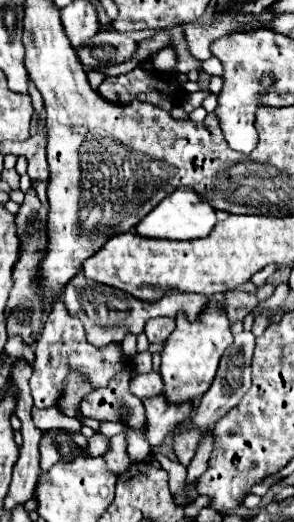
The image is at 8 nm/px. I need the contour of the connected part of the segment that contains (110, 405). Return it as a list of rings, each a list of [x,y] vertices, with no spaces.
[[[130,371],[118,373],[116,377],[112,377],[112,381],[106,387],[96,389],[94,393],[86,395],[84,401],[82,401],[82,405],[80,405],[80,409],[82,409],[82,413],[86,417],[96,419],[100,423],[102,421],[120,421],[126,427],[126,431],[124,431],[124,435],[126,435],[126,453],[128,453],[130,461],[140,463],[140,461],[146,459],[146,453],[150,453],[150,443],[148,443],[148,439],[144,435],[146,433],[144,429],[148,427],[148,421],[144,417],[146,413],[144,413],[142,401],[130,393],[130,379],[132,379]]]

